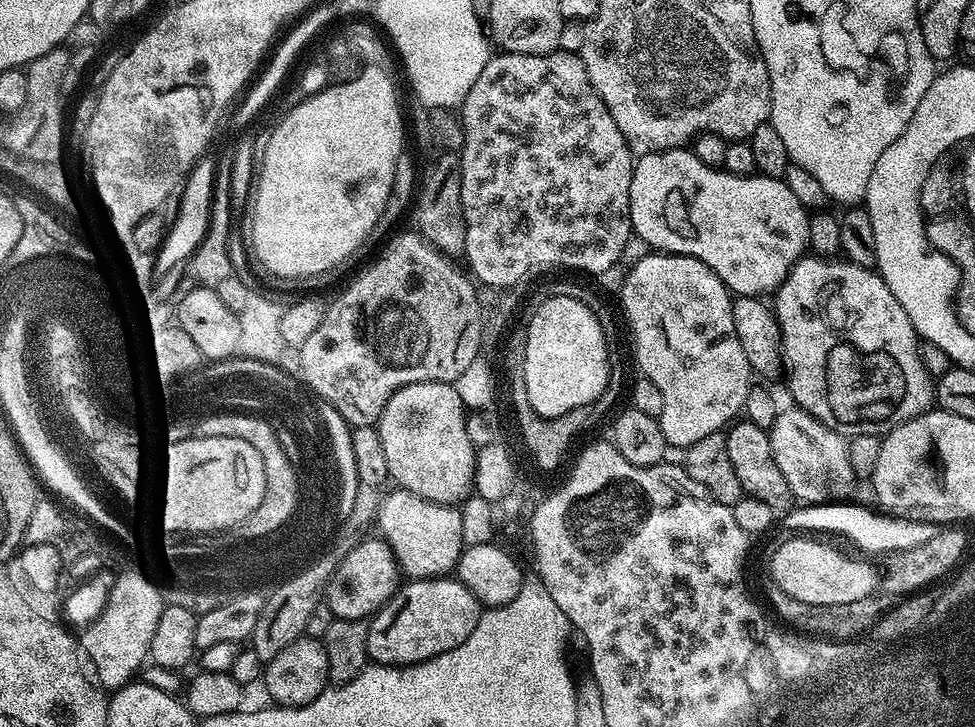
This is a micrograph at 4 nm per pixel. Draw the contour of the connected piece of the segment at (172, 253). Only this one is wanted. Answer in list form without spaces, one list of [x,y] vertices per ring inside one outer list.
[[[210,154],[202,156],[193,165],[187,180],[185,180],[178,210],[170,224],[172,228],[156,258],[152,272],[148,274],[148,282],[154,288],[179,289],[183,281],[184,265],[208,231],[212,189],[217,170],[217,159],[210,156]]]

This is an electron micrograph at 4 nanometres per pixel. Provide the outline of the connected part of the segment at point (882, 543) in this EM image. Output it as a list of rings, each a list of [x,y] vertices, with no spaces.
[[[825,502],[819,504],[809,503],[807,506],[797,507],[795,510],[789,511],[788,524],[792,528],[805,528],[808,534],[824,534],[820,532],[837,532],[840,536],[845,536],[848,540],[853,540],[859,551],[864,554],[872,554],[868,552],[884,552],[883,554],[891,554],[893,552],[901,552],[902,550],[910,550],[914,546],[918,546],[926,540],[926,538],[935,538],[938,534],[937,525],[927,524],[924,520],[903,520],[900,514],[885,514],[883,511],[875,510],[871,512],[868,508],[863,508],[860,504],[850,504],[851,502]]]

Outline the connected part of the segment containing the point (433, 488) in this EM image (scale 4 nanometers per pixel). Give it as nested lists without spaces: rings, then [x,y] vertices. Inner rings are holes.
[[[438,381],[422,382],[402,386],[386,402],[380,415],[380,437],[382,450],[386,454],[386,466],[389,477],[396,480],[401,489],[421,496],[423,500],[433,500],[436,504],[459,505],[469,498],[476,478],[476,453],[467,434],[466,407],[459,397],[458,390],[451,384],[439,384]]]

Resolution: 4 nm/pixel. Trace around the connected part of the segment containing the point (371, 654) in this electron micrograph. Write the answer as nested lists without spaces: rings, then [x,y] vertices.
[[[433,578],[430,580],[413,579],[397,587],[396,593],[388,599],[387,604],[371,617],[368,624],[368,659],[376,666],[407,668],[409,664],[421,664],[452,652],[474,630],[482,615],[480,601],[466,590],[466,586],[455,578]]]

